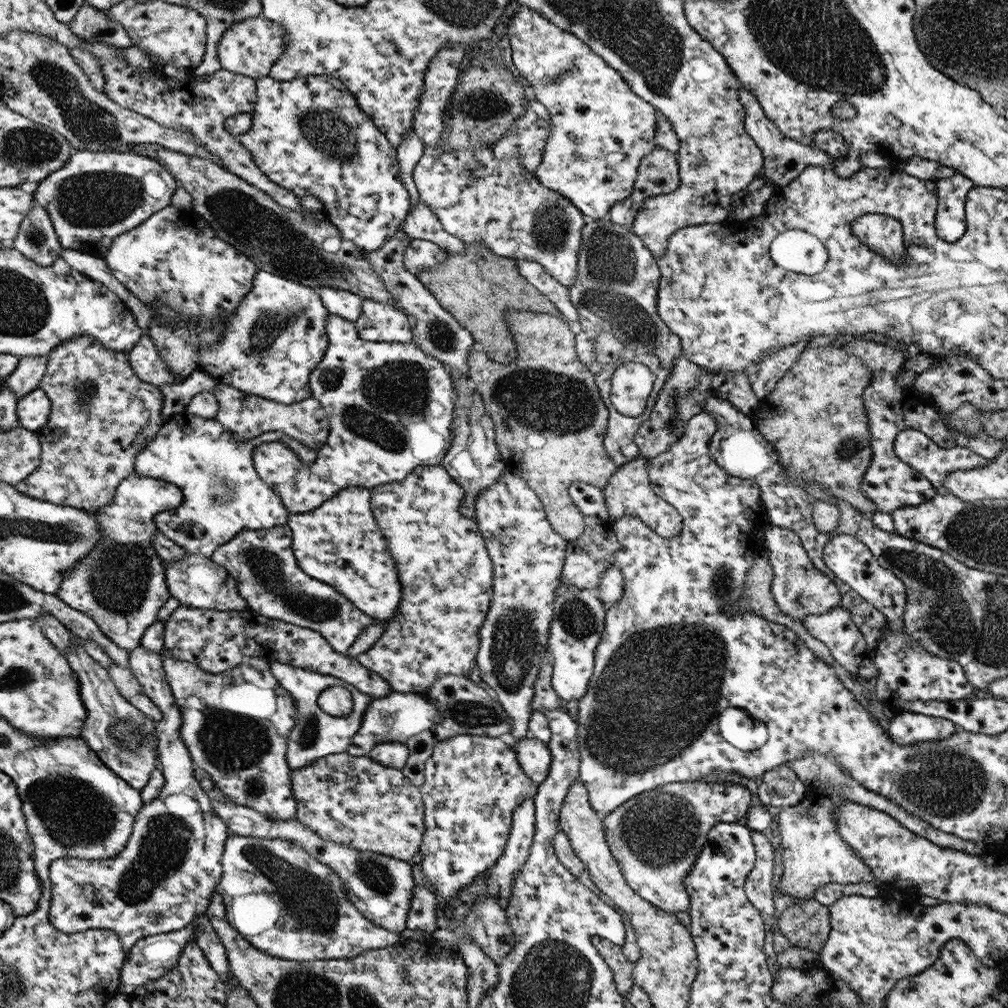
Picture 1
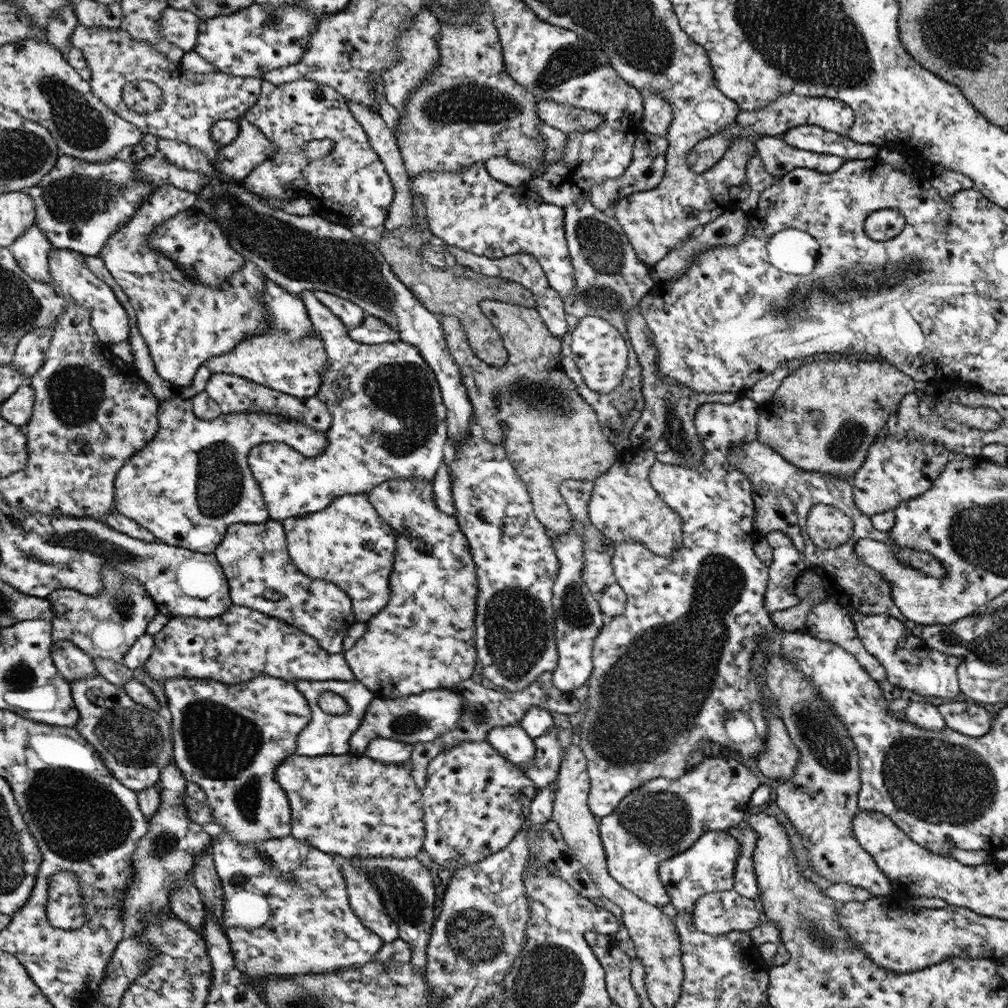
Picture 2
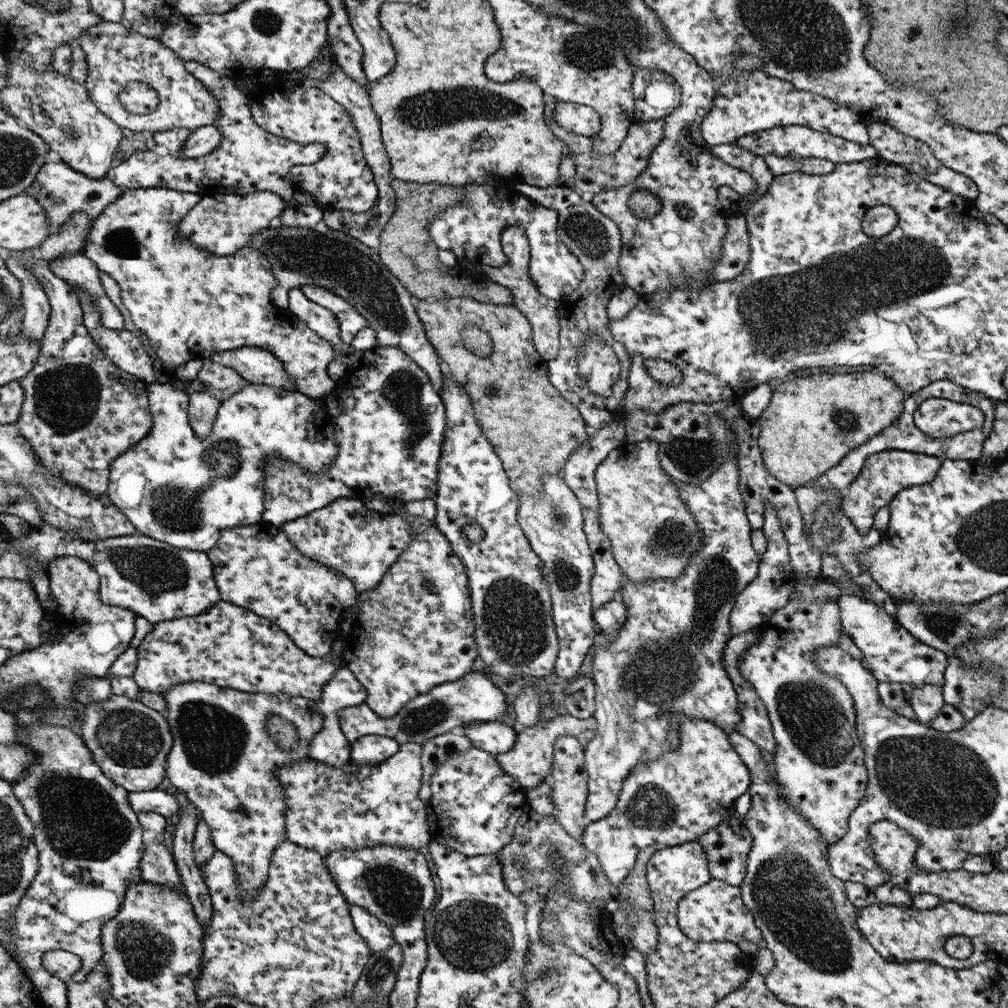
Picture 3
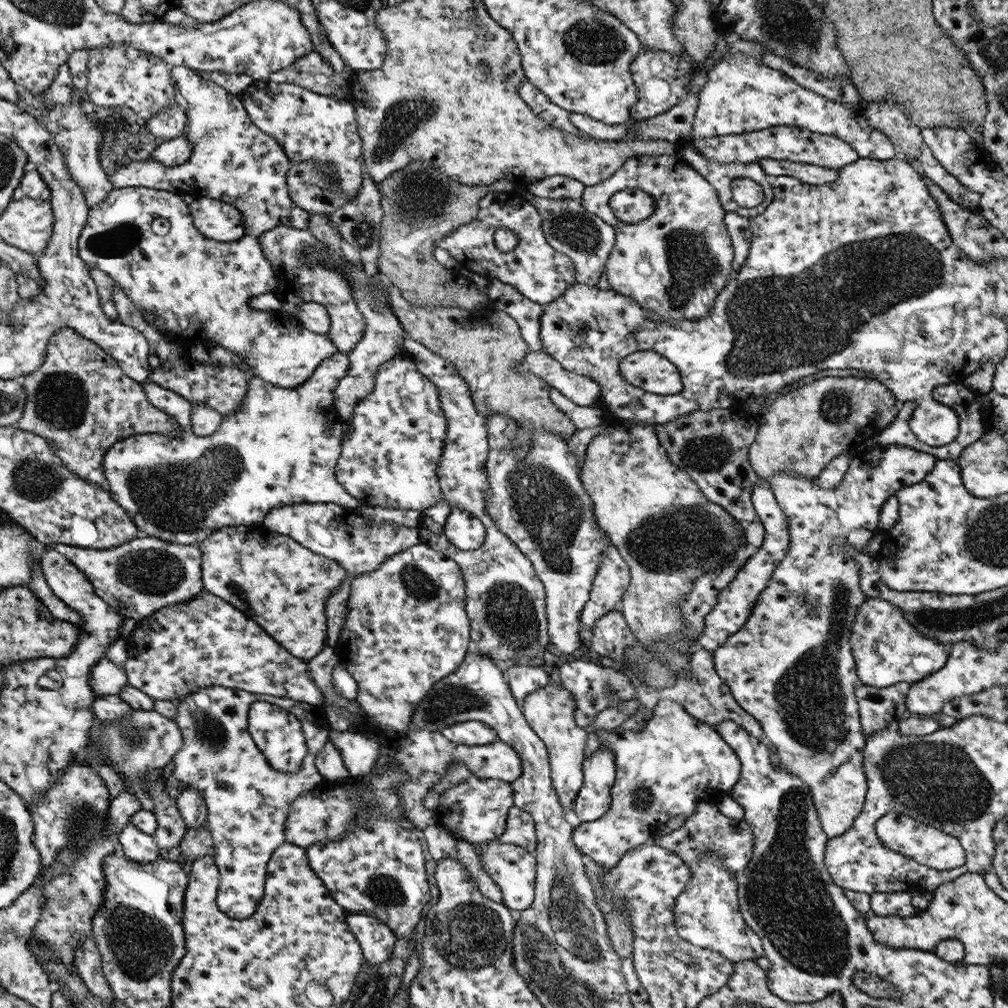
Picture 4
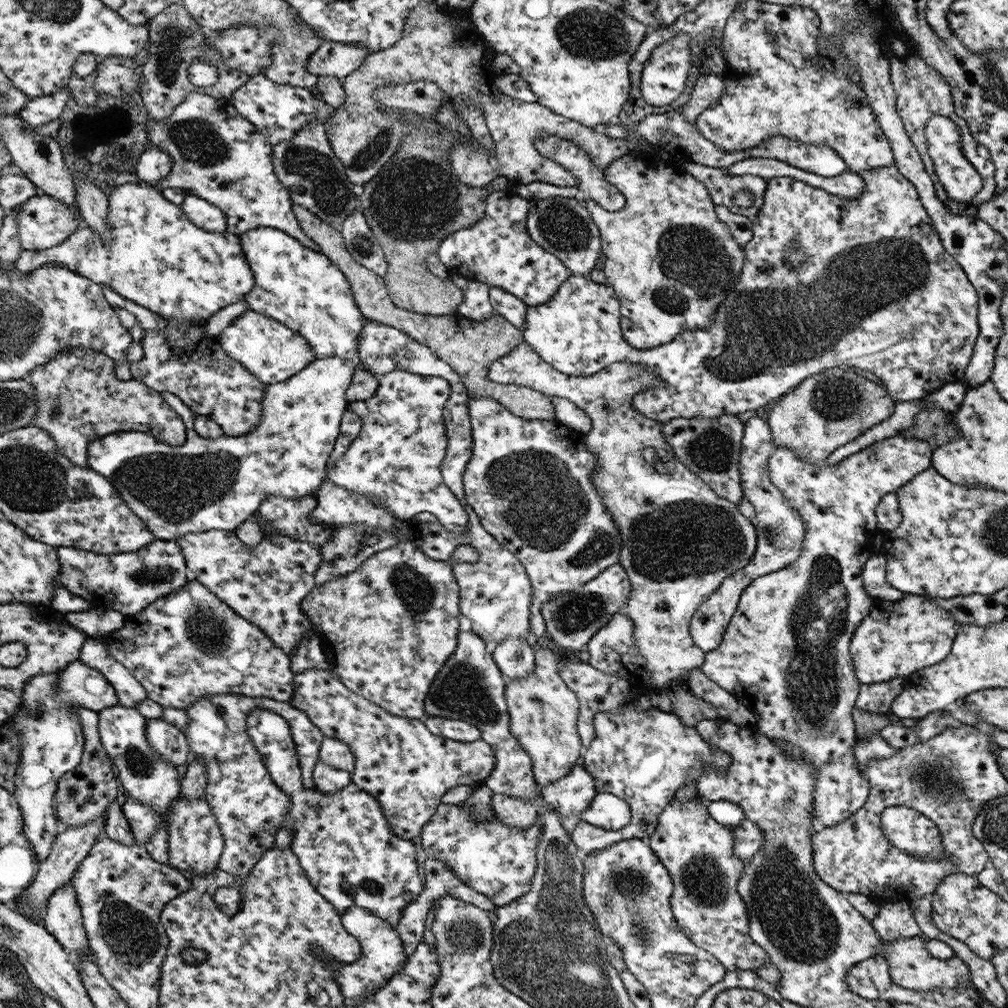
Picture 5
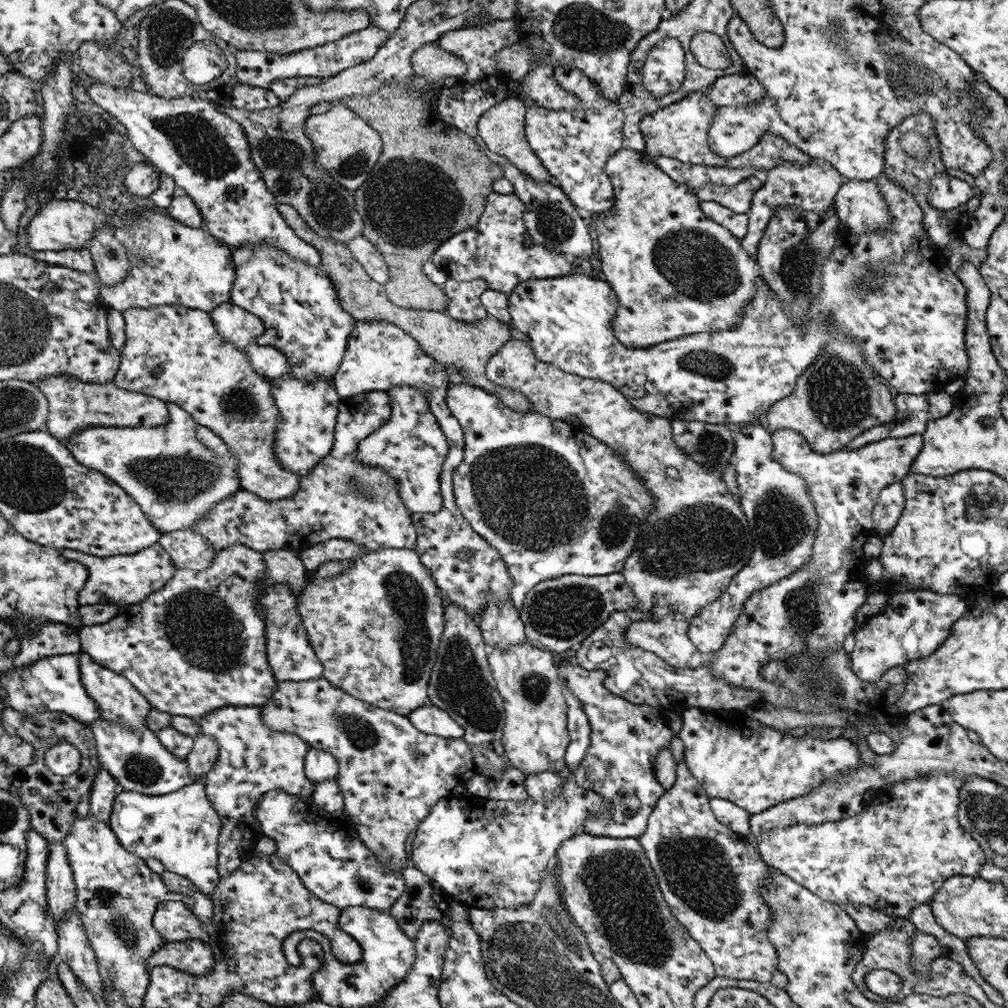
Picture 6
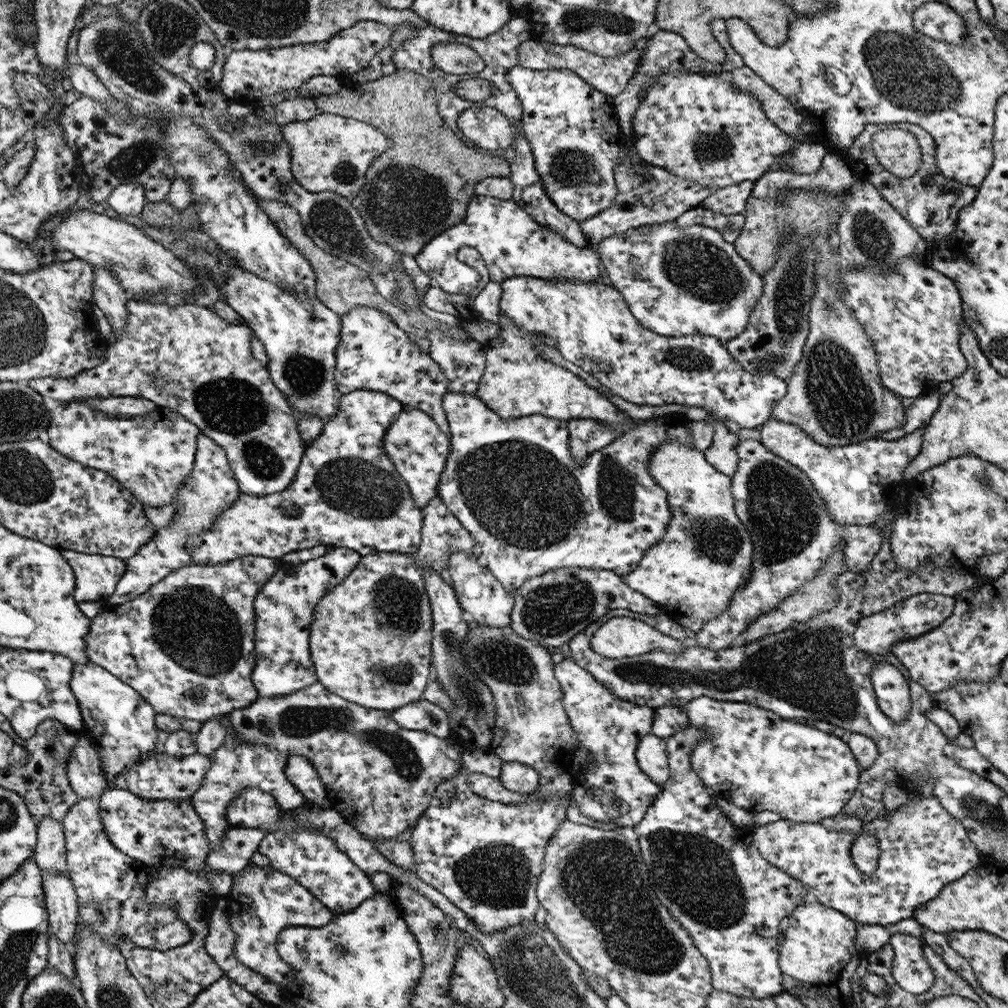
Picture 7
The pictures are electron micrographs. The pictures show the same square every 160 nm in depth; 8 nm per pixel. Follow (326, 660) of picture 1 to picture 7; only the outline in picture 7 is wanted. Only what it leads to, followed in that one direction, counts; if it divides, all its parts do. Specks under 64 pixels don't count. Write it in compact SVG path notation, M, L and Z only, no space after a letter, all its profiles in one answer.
M246 556L218 565L199 566L191 564L180 568L178 571L165 576L164 579L150 587L148 591L133 598L129 603L111 606L110 609L102 611L92 619L92 628L90 628L89 635L86 636L87 652L90 654L89 662L101 665L114 676L128 682L157 709L158 714L205 723L221 715L227 715L230 711L249 707L260 698L252 679L256 662L255 654L253 654L256 647L254 599L260 594L261 588L276 574L277 568L278 560L264 556Z

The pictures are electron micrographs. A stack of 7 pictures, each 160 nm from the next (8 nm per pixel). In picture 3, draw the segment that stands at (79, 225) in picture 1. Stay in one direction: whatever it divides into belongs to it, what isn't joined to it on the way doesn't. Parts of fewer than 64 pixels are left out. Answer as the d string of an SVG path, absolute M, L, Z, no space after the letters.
M65 162L46 163L42 166L37 180L24 192L28 196L39 201L47 212L50 220L50 235L57 233L60 227L69 219L70 215L84 211L89 216L89 230L93 226L94 219L97 219L104 212L106 205L117 201L123 195L125 189L118 188L107 176L100 180L94 180L76 172Z

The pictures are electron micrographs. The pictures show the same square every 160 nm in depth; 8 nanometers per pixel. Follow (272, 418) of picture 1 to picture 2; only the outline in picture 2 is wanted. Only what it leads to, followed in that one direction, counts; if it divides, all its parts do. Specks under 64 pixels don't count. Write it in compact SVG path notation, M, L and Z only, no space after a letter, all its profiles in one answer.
M212 373L206 383L205 391L212 400L215 400L221 406L221 414L239 412L272 413L279 417L302 421L322 432L327 432L332 426L332 412L329 406L318 396L311 396L305 399L290 396L232 373Z

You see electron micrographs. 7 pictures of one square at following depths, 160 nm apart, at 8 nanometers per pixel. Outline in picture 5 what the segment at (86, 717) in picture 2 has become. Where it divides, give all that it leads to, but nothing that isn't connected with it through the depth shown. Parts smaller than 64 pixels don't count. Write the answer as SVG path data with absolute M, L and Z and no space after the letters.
M150 718L146 738L151 747L175 767L190 762L188 737L176 725L168 724L161 718Z

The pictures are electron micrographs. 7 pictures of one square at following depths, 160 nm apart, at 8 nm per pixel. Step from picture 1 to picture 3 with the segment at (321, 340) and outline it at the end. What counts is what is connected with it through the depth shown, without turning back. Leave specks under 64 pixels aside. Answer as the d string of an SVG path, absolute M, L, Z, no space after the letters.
M246 346L215 352L209 357L218 364L236 369L250 383L270 385L290 392L297 391L278 357L265 348Z

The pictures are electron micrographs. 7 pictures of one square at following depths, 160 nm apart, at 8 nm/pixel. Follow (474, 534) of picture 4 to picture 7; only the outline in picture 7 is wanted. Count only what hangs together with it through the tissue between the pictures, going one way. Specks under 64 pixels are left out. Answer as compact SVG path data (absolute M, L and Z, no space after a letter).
M405 405L401 414L387 431L383 439L383 448L394 460L402 478L406 480L414 502L418 508L424 510L430 500L437 496L441 474L449 458L450 441L447 434L444 434L441 425L429 413Z

